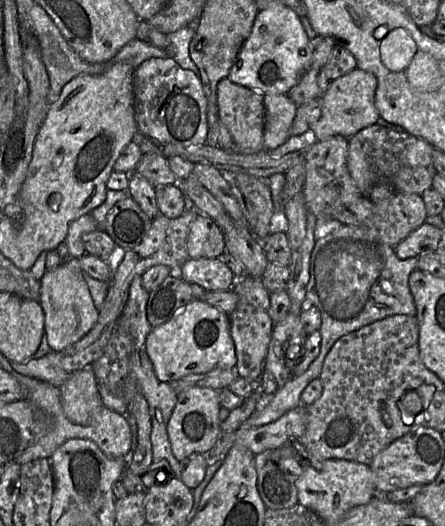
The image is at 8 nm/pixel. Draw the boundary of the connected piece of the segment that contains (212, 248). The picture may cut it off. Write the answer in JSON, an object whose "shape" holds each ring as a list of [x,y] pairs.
{"shape":[[[199,212],[190,224],[186,250],[191,259],[217,258],[225,251],[223,232],[213,219]]]}

